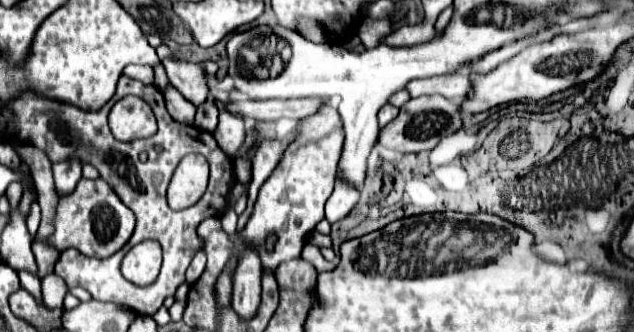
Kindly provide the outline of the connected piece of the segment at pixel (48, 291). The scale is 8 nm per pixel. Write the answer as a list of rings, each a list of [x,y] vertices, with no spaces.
[[[47,274],[41,280],[43,286],[43,302],[49,310],[63,308],[63,298],[67,294],[67,284],[57,274]]]

